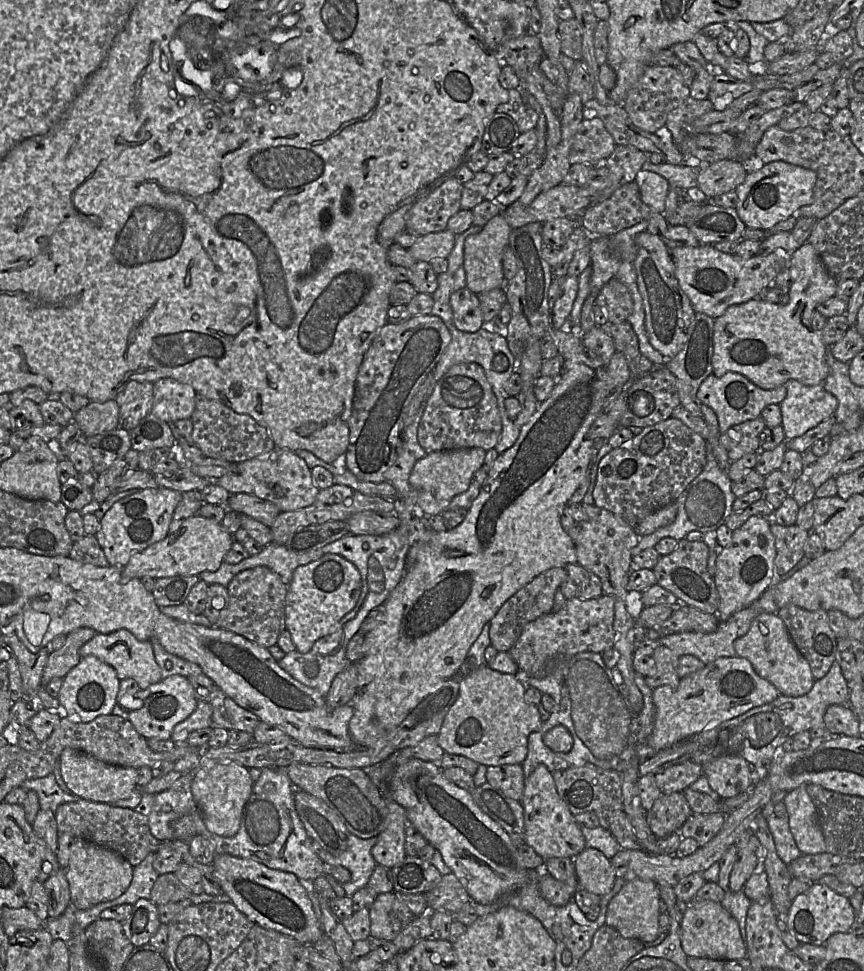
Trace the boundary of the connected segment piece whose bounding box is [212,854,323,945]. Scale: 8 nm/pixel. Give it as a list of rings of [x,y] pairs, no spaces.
[[[217,854],[212,864],[223,892],[252,923],[290,936],[302,945],[313,945],[322,937],[323,929],[315,915],[307,884],[301,883],[293,873],[229,854]]]

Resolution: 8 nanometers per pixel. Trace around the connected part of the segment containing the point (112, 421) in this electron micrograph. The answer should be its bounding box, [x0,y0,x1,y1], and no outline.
[73,399,119,437]

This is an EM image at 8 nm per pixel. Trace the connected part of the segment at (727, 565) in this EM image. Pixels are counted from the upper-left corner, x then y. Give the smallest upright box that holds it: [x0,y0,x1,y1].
[714,516,781,621]

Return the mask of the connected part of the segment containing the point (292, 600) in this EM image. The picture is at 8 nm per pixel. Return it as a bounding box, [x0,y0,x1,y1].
[285,554,362,653]

